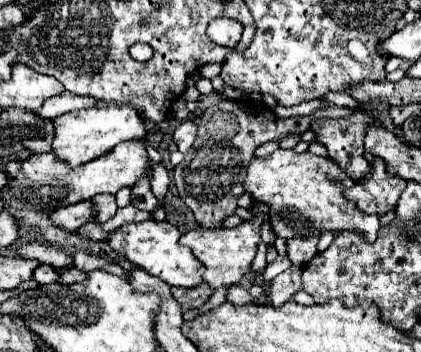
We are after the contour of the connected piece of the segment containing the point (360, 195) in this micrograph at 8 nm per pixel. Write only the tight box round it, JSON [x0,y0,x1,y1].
[343,158,405,214]

